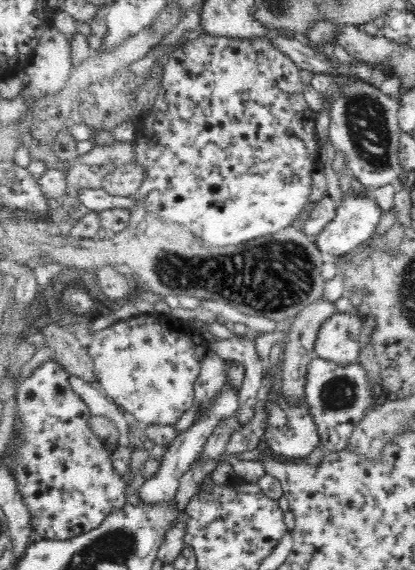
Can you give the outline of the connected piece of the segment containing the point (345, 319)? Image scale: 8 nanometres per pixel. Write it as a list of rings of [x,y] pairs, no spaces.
[[[335,313],[328,318],[317,334],[314,346],[317,357],[342,365],[358,362],[365,337],[362,321],[356,313]]]

